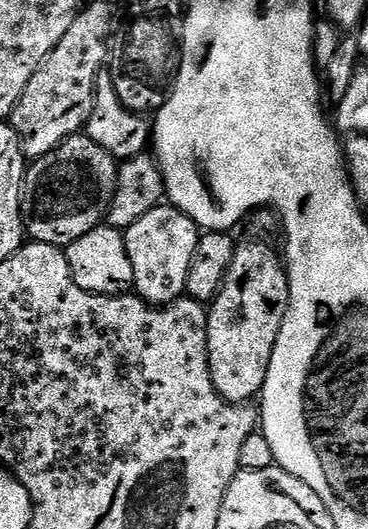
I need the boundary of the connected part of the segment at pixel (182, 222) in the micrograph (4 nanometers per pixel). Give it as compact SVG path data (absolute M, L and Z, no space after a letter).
M171 204L158 205L150 212L146 212L146 216L142 216L142 220L130 224L130 228L124 231L124 239L126 240L126 250L130 252L130 264L134 264L135 293L145 302L157 308L168 306L185 297L188 289L188 273L196 256L196 249L200 244L200 235L201 231L193 218L188 214L183 214Z

